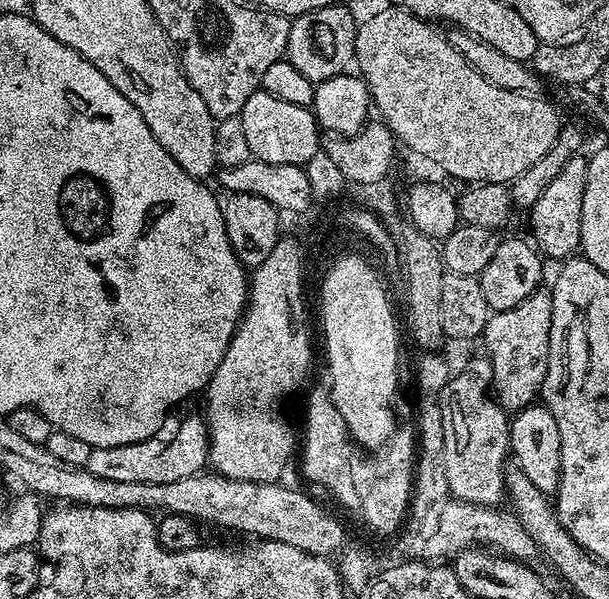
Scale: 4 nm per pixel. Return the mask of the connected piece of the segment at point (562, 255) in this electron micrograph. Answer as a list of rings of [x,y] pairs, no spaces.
[[[583,155],[570,158],[558,173],[558,178],[546,186],[542,198],[534,202],[530,209],[532,215],[532,236],[535,247],[549,261],[563,261],[571,257],[580,246],[580,227],[582,226],[582,194],[586,194],[586,170],[588,161]]]

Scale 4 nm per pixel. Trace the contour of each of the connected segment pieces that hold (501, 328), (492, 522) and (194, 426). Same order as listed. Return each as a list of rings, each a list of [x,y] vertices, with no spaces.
[[[547,287],[536,289],[530,298],[510,310],[492,312],[482,333],[483,351],[492,367],[492,390],[496,401],[509,414],[521,412],[540,396],[548,369],[552,293]]]
[[[455,498],[449,499],[447,506],[442,510],[442,518],[438,518],[438,530],[434,530],[434,535],[424,543],[422,552],[423,555],[428,555],[425,557],[429,561],[444,562],[447,561],[447,556],[448,559],[455,558],[462,550],[477,546],[525,562],[535,561],[538,556],[534,538],[530,538],[530,534],[523,529],[522,522],[514,511],[504,506],[487,508],[481,504],[462,502]]]
[[[196,414],[196,416],[188,416],[176,428],[176,433],[169,438],[168,444],[164,444],[161,448],[148,448],[147,443],[142,444],[127,444],[119,448],[118,446],[106,446],[105,448],[93,448],[86,467],[90,470],[90,474],[98,474],[98,478],[111,478],[113,482],[178,482],[178,478],[186,478],[187,476],[194,476],[198,472],[205,471],[208,464],[208,426],[203,415]]]

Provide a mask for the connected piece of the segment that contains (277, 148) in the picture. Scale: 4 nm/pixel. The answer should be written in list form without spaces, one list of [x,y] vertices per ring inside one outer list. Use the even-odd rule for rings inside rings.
[[[261,90],[250,94],[250,99],[246,101],[246,106],[242,106],[239,117],[253,157],[262,162],[305,166],[316,152],[321,151],[322,129],[317,124],[311,107],[303,108],[292,100],[283,100],[272,92]]]

